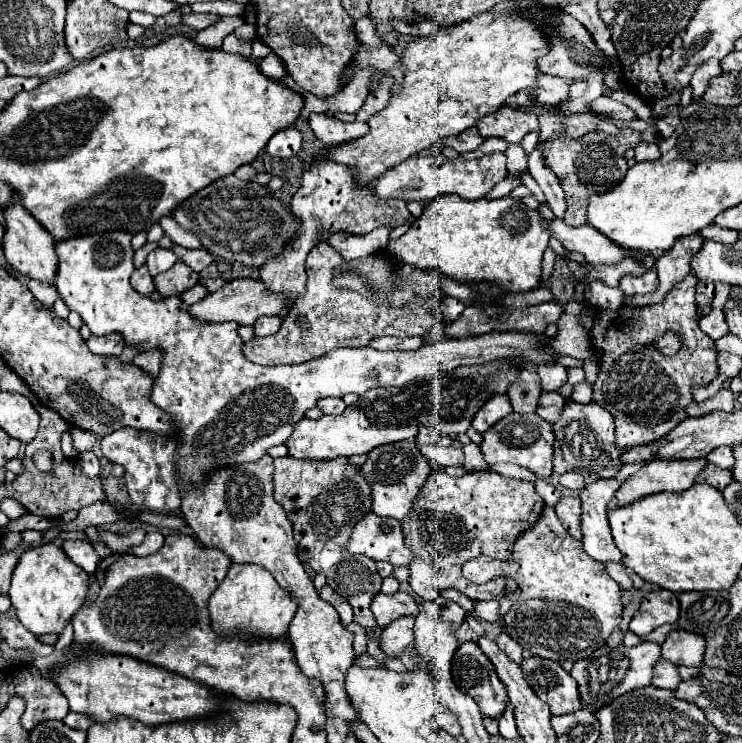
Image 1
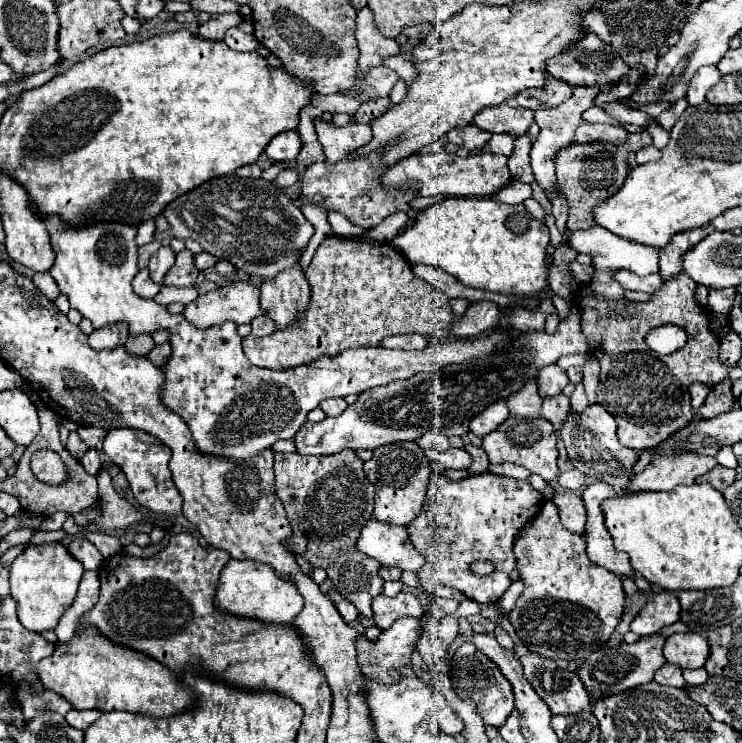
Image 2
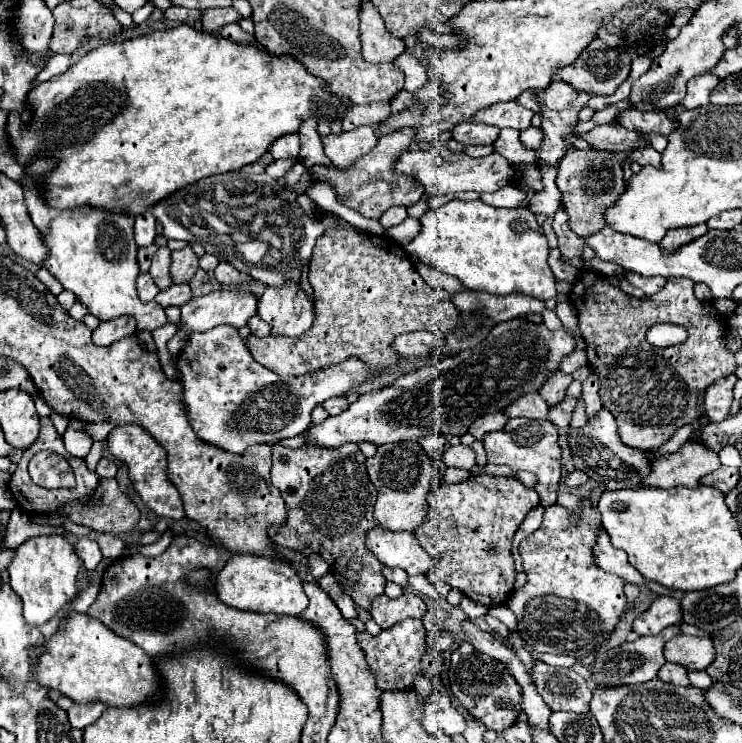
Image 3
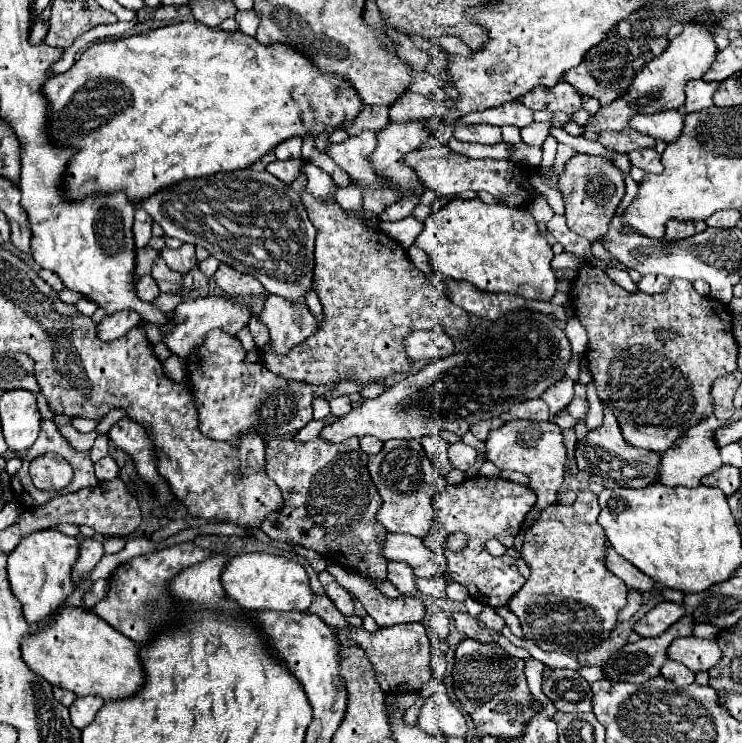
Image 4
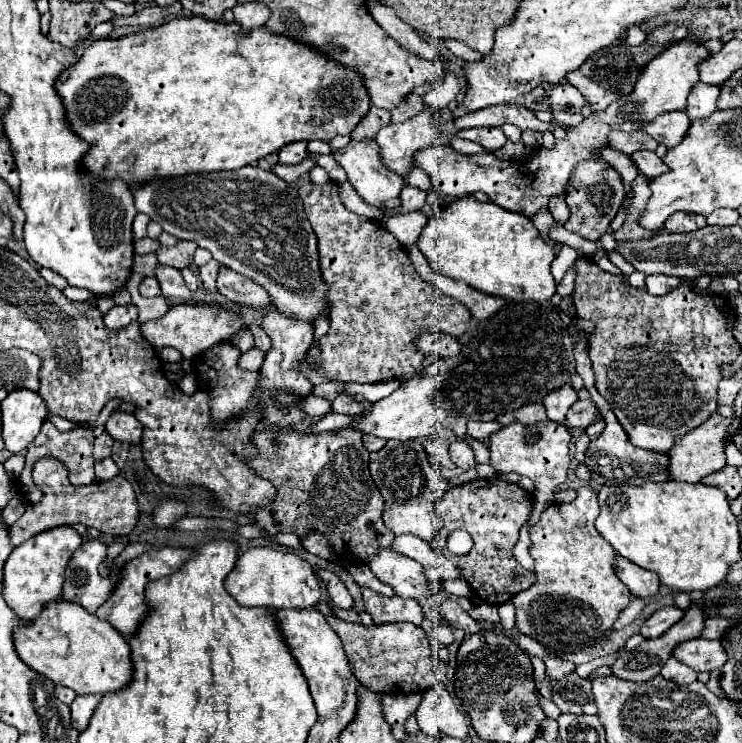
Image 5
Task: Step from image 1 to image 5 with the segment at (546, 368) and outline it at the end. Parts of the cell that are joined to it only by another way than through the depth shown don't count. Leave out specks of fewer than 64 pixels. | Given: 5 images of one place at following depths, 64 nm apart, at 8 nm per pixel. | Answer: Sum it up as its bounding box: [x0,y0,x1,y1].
[544,384,578,422]

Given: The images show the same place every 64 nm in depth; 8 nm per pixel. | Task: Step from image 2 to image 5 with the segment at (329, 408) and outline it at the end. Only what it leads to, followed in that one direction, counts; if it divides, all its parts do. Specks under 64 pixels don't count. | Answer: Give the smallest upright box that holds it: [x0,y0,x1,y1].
[332,394,362,416]

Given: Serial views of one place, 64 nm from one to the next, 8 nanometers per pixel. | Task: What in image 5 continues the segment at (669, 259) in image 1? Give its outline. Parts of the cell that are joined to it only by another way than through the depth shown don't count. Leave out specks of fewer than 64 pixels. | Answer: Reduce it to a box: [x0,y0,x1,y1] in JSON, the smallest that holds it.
[664,212,706,234]

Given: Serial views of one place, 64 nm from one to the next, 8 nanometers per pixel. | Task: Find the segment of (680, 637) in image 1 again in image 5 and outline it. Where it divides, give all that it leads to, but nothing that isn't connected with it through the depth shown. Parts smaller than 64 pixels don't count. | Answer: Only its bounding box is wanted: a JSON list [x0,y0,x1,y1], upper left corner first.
[672,638,726,672]

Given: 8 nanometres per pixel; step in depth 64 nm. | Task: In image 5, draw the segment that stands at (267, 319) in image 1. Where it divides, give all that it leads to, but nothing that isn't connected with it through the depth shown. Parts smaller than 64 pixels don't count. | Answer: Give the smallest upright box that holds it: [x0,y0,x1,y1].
[250,326,270,352]

